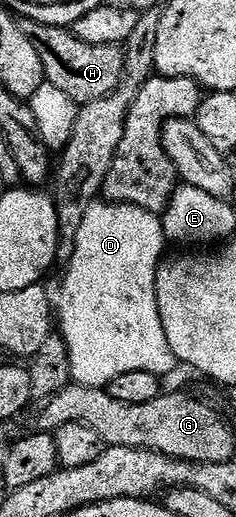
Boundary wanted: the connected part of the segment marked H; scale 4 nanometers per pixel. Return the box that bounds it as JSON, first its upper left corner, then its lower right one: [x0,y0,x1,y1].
[23,19,125,105]

